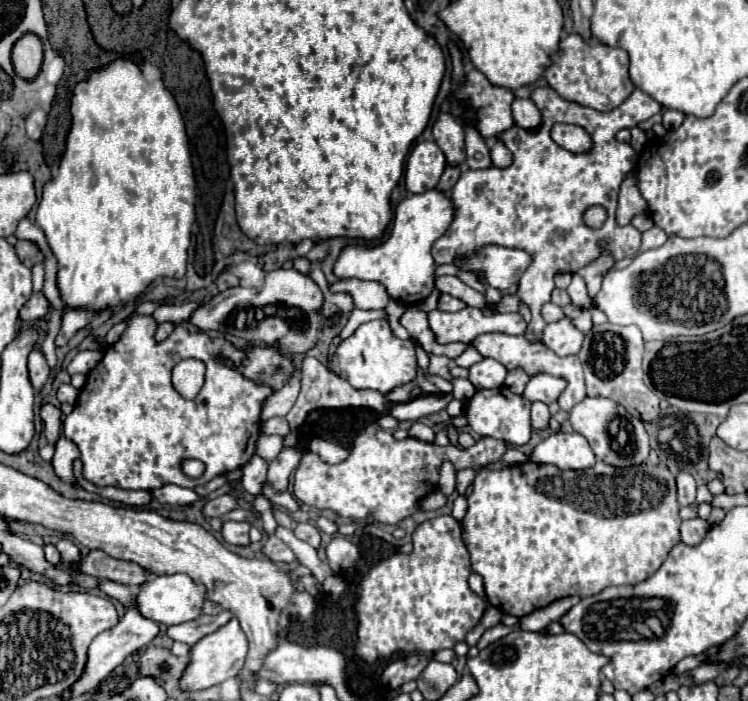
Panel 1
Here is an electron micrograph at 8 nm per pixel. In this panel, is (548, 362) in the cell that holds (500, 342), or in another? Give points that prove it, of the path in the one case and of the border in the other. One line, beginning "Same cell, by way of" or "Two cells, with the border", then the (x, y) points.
Same cell, by way of (508, 343), (528, 352), (534, 357)

